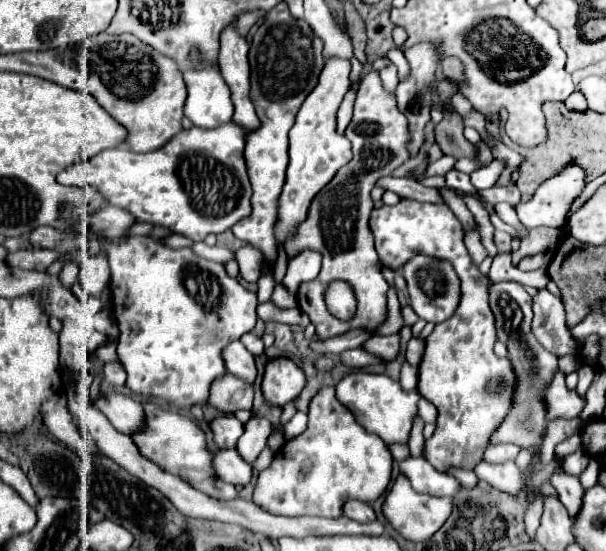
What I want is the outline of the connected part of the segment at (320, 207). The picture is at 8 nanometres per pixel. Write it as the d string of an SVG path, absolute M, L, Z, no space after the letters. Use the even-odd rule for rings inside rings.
M374 71L368 73L358 87L354 117L346 129L346 137L352 143L354 159L346 167L342 167L336 173L336 177L312 199L306 219L294 229L294 235L284 245L290 257L298 255L304 249L322 253L320 275L314 281L300 285L306 291L308 301L300 301L300 289L298 289L298 305L314 323L320 339L344 335L354 327L374 329L386 317L386 293L390 285L382 275L384 265L376 255L374 237L368 227L368 219L372 211L370 191L380 177L392 175L396 167L400 167L404 161L410 159L410 151L408 151L410 131L408 131L406 117L396 107L394 93L388 93L382 87L380 75ZM336 279L346 281L352 287L356 297L356 311L348 323L336 319L328 311L324 301L324 293L328 285Z

